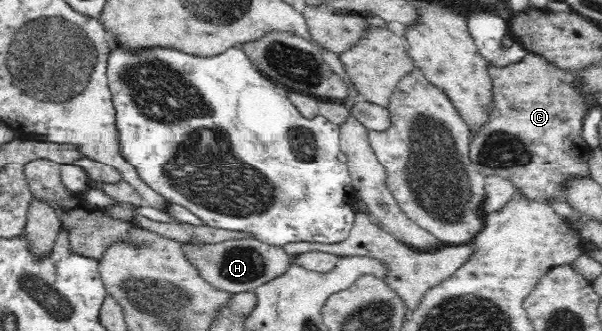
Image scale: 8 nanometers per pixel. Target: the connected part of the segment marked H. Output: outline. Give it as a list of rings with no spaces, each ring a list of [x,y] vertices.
[[[256,239],[225,240],[219,244],[194,244],[183,245],[184,257],[197,269],[198,274],[213,288],[239,294],[239,292],[251,292],[263,284],[267,284],[273,278],[279,278],[287,272],[289,264],[294,257],[281,247],[271,247]]]

